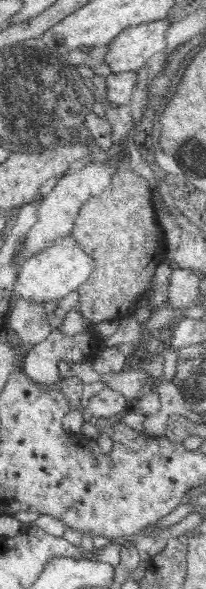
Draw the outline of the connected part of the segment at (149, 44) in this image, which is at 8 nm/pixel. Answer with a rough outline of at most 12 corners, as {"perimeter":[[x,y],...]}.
{"perimeter":[[172,20],[127,27],[105,53],[112,73],[137,72],[165,51]]}

